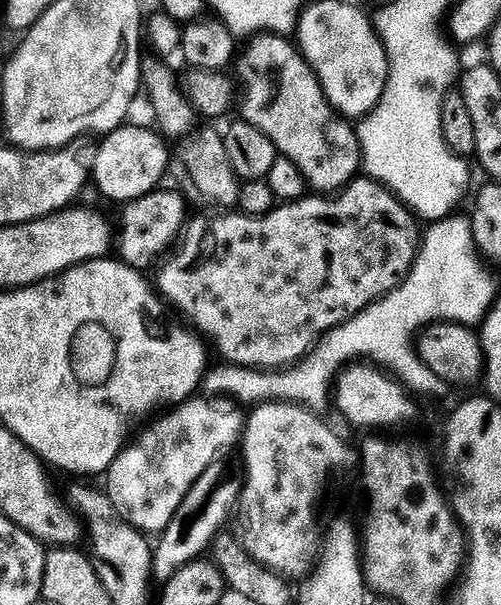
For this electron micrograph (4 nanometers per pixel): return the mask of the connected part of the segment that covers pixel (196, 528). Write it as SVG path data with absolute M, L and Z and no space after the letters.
M218 460L206 468L184 497L179 511L171 518L171 523L156 539L153 549L153 577L159 584L169 582L171 576L188 563L198 561L212 547L214 539L222 533L227 518L232 517L240 501L242 479L231 476L223 460Z

